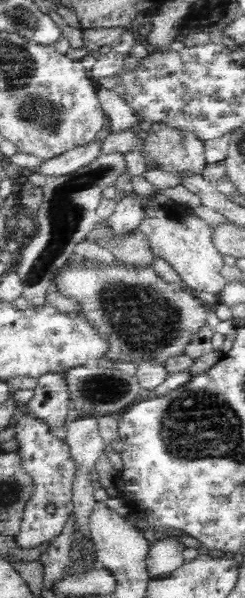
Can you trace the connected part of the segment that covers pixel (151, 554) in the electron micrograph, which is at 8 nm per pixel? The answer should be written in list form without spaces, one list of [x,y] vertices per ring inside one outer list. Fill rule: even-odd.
[[[164,537],[150,541],[145,560],[147,572],[151,578],[160,578],[185,563],[183,552],[186,545],[180,539]]]

